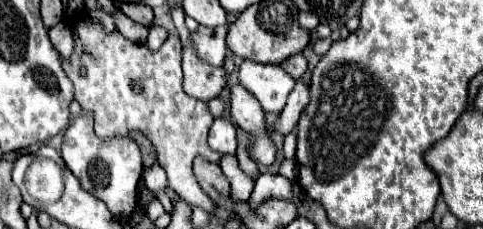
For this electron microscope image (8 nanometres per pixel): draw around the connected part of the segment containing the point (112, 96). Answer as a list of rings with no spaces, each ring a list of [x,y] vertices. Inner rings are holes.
[[[91,16],[85,18],[73,18],[69,20],[71,26],[71,36],[73,36],[73,52],[69,58],[61,58],[63,70],[71,78],[75,86],[75,100],[81,104],[83,110],[93,110],[95,114],[95,134],[103,140],[111,138],[127,138],[131,140],[133,132],[141,132],[153,146],[157,164],[167,172],[167,186],[189,206],[199,206],[205,212],[215,210],[215,202],[203,192],[203,188],[197,184],[195,172],[193,172],[193,160],[197,156],[209,160],[209,162],[219,162],[221,154],[211,150],[207,144],[207,132],[211,126],[211,112],[207,108],[207,102],[195,100],[183,92],[183,74],[181,74],[181,42],[179,36],[169,36],[163,46],[157,52],[151,52],[147,44],[131,42],[127,40],[121,32],[107,32],[99,20],[93,20]],[[85,66],[87,76],[79,74],[79,68]],[[131,80],[141,80],[143,82],[143,92],[135,94],[131,90]]]

